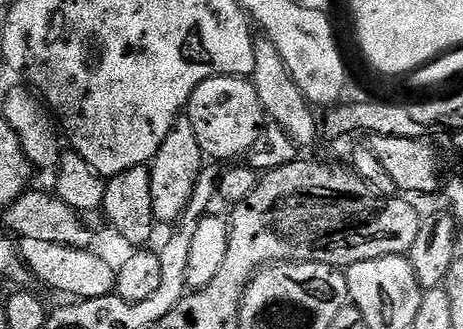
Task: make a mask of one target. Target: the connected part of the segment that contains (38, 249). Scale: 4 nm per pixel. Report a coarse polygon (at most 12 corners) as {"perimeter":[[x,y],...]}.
{"perimeter":[[20,239],[49,290],[89,302],[117,289],[114,263],[89,248]]}

